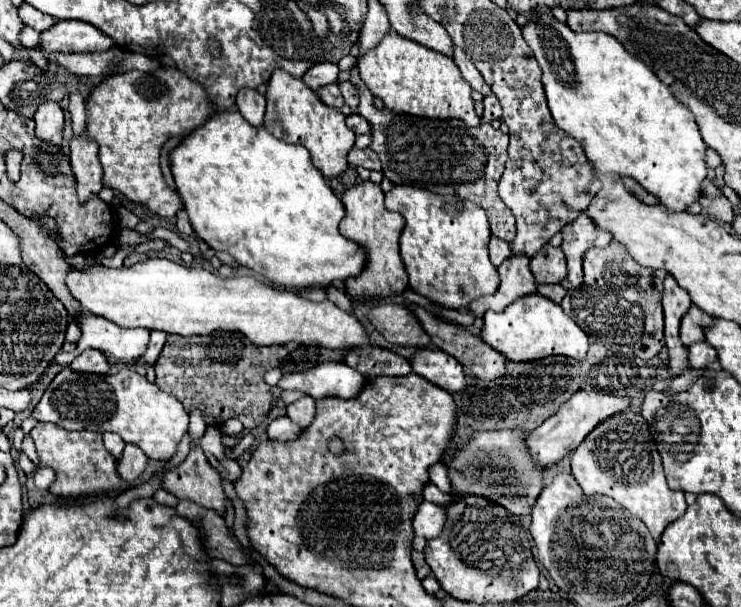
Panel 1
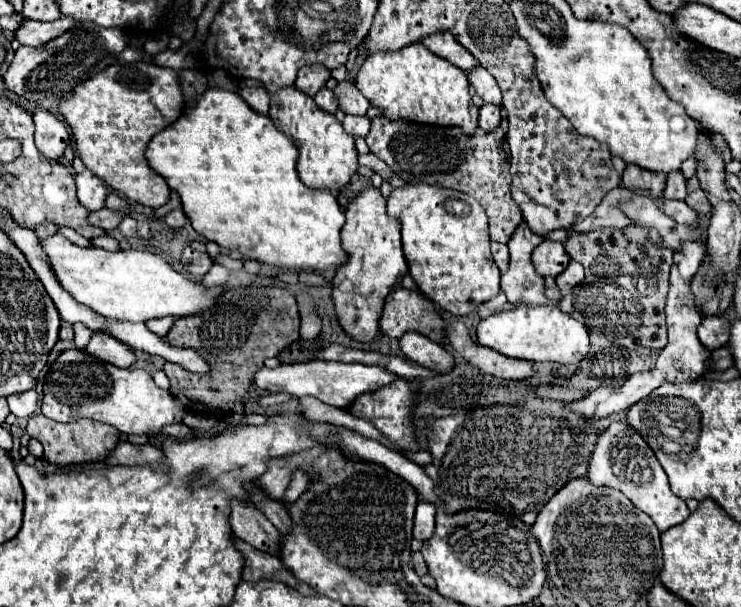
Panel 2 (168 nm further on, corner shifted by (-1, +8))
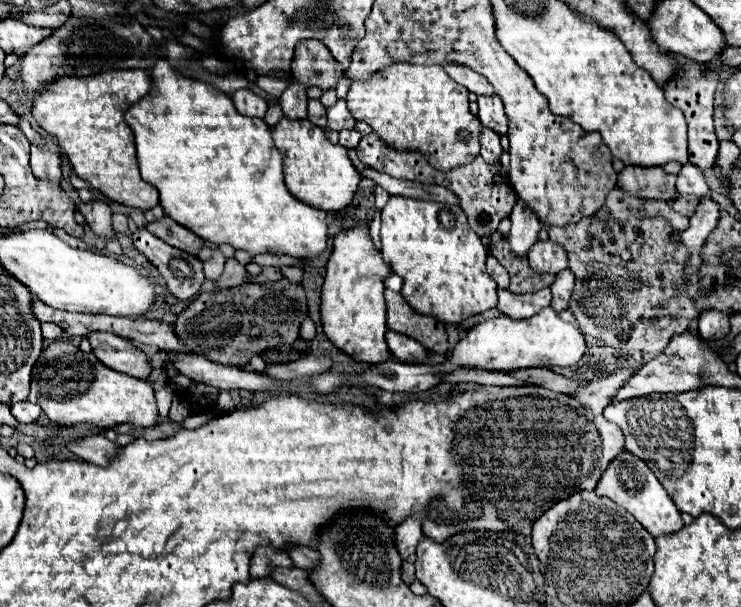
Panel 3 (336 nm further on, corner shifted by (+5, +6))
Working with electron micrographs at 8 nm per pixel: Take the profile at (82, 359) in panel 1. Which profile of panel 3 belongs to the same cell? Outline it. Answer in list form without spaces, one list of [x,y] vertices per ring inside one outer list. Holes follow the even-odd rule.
[[[90,332],[88,340],[100,362],[122,374],[148,380],[152,372],[150,360],[142,350],[134,348],[130,340],[116,336],[112,332]]]

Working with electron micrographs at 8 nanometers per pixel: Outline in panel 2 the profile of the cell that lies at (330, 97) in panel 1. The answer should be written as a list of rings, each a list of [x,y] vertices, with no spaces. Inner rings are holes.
[[[326,86],[318,90],[318,94],[314,96],[314,102],[316,102],[322,110],[326,110],[326,112],[330,112],[330,114],[334,114],[334,112],[338,110],[336,96],[334,96],[334,92],[332,92],[330,88],[326,88]]]

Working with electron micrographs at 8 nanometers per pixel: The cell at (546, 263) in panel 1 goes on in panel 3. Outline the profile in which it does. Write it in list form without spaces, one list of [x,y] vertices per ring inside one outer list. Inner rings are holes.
[[[538,240],[528,252],[528,262],[536,272],[558,274],[560,270],[568,268],[568,254],[560,244],[554,244],[552,240]]]

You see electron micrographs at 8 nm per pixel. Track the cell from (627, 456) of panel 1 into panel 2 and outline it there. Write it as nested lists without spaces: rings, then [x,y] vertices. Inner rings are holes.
[[[624,420],[610,422],[610,426],[598,434],[596,446],[592,450],[592,458],[588,462],[586,480],[590,480],[596,486],[608,486],[620,490],[634,506],[638,506],[654,520],[660,532],[684,522],[690,516],[686,502],[670,490],[668,476],[662,470],[652,448]]]

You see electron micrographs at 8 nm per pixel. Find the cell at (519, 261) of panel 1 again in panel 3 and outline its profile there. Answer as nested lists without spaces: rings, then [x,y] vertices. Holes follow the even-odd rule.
[[[520,198],[512,208],[510,220],[512,220],[512,230],[508,238],[510,248],[516,256],[524,256],[530,250],[530,246],[538,240],[538,232],[544,224],[538,222],[534,212],[530,212],[530,208],[526,208],[526,204],[522,204]]]

